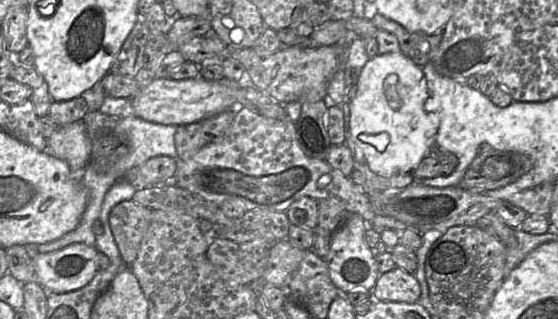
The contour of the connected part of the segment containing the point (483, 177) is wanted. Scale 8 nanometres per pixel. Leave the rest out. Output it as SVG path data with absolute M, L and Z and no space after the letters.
M492 149L474 158L458 186L473 193L484 193L515 182L532 167L533 161L527 155Z

